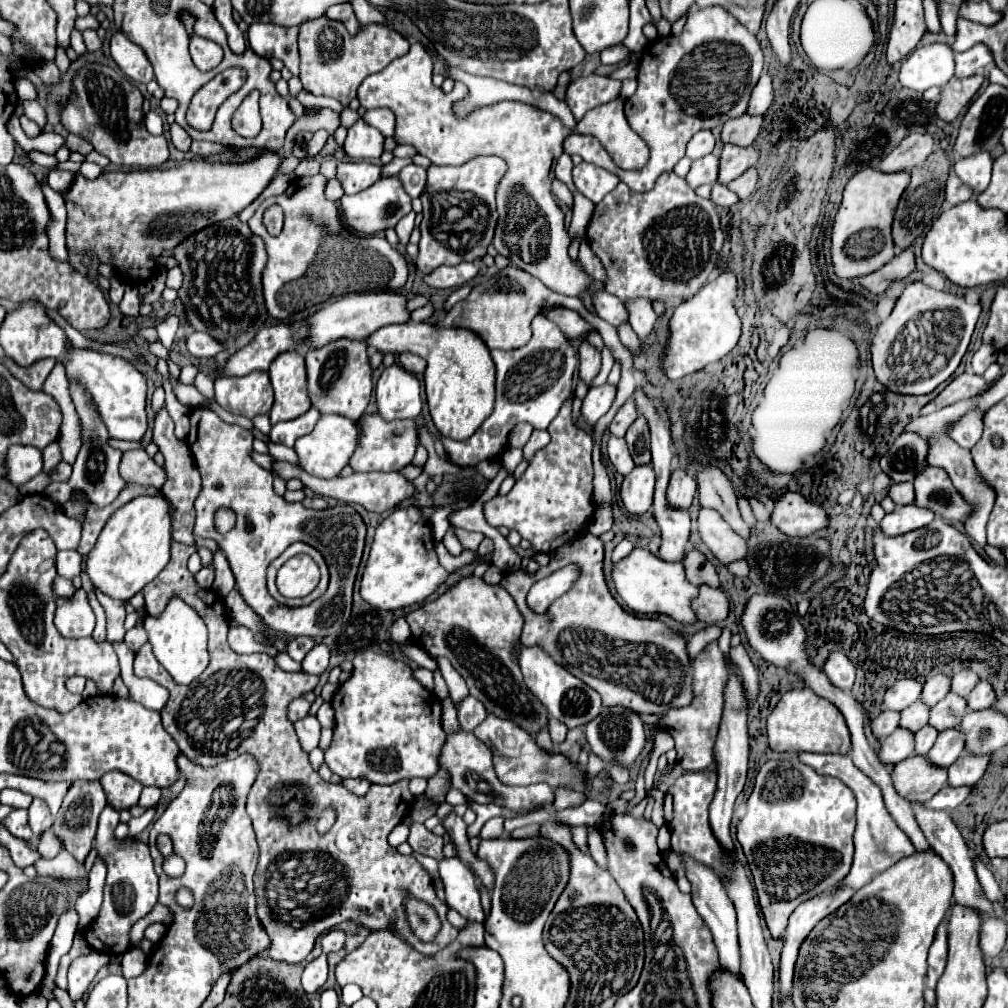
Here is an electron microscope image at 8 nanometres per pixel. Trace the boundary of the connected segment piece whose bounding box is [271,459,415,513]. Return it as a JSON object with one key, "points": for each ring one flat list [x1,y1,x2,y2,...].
{"points":[[273,459,271,469,273,469,273,475,275,475,275,477,281,477,281,479,285,479,285,481,289,481,289,479,299,479,305,489,311,489,313,493,317,493,317,495,321,495,321,497,333,497,333,499,339,499,339,501,345,501,345,503,359,503,359,505,363,505,367,511,375,511,375,513,389,511,389,509,397,507,399,503,415,497,415,487,413,487,413,483,411,483,409,479,405,479,401,471,391,471,391,473,371,471,371,473,353,473,353,475,349,475,349,477,345,477,345,479,341,479,341,477,319,479,319,477,307,475,299,465,293,465,293,463,287,463,287,461,281,461,281,467,279,467,279,461,277,461,277,459]]}

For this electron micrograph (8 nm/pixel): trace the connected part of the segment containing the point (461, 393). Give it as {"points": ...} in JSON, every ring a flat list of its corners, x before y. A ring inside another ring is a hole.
{"points":[[401,323,375,331,367,345,381,351,409,351,427,361,425,389,429,413,439,435,469,439,491,415,495,405,495,365,487,345,469,329,439,329,427,323]]}

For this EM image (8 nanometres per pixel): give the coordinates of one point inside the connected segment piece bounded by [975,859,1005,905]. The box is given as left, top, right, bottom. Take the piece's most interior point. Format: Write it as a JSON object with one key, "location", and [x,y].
{"location":[992,889]}

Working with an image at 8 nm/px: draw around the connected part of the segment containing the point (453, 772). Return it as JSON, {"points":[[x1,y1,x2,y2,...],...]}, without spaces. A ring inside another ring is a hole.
{"points":[[455,731,449,733,441,755,439,755,439,769,445,769,449,773,449,787,451,789,459,789,465,797,473,799,475,803,491,803,495,801,501,807,509,807,513,811,519,809,529,809,533,805,551,805,553,803,553,789,547,783,535,783,535,785,527,785,527,787,507,787,503,785,493,769,493,753,491,749,479,739,475,737,475,733,471,731]]}

